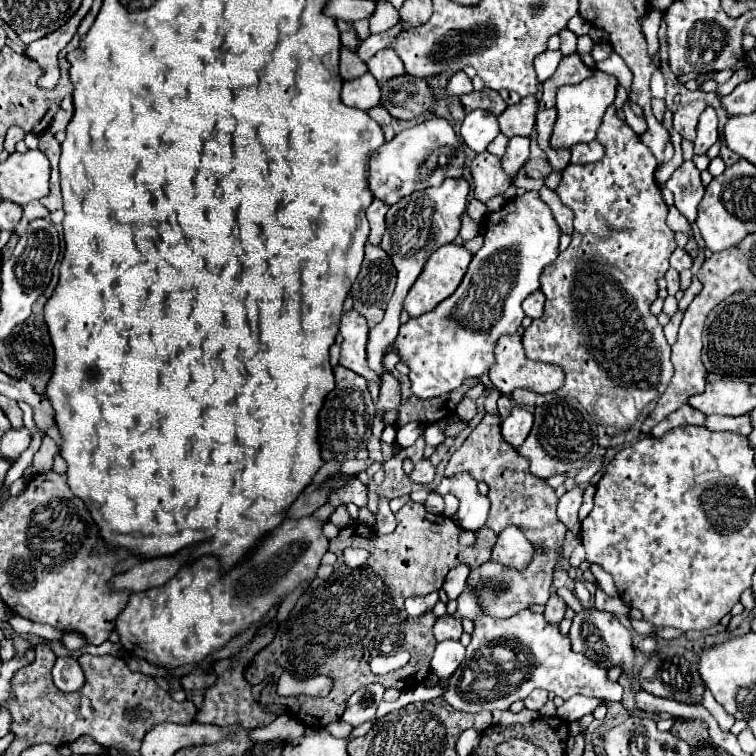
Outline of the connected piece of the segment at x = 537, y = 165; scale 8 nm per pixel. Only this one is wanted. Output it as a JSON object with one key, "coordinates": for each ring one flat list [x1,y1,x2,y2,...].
{"coordinates":[[527,160,527,162,525,162,525,172,527,172,527,176,531,176,531,178,545,180,545,178,553,172,553,168,549,166,547,160]]}

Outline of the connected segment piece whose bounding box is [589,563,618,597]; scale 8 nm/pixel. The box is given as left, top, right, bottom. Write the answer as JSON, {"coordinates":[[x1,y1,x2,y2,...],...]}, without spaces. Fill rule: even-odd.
{"coordinates":[[591,563,590,571,595,576,600,588,609,596,616,597,618,592,610,574,605,572,599,565]]}

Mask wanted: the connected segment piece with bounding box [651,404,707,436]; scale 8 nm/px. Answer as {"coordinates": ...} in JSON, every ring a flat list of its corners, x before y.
{"coordinates":[[683,404,677,412,669,414,665,420,661,420,653,430,651,434,653,436,663,436,665,432,669,432,671,428,677,428,677,426,685,426,685,424,695,424,695,426,701,426,705,424,705,414,697,414,697,410,693,410,693,406,689,404]]}

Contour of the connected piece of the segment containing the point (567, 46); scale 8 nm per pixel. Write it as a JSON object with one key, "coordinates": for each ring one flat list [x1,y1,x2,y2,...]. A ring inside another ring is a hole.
{"coordinates":[[563,28,559,32,559,38,561,38,561,52,567,56,567,54,573,54,577,50,577,36,569,30,569,28]]}

